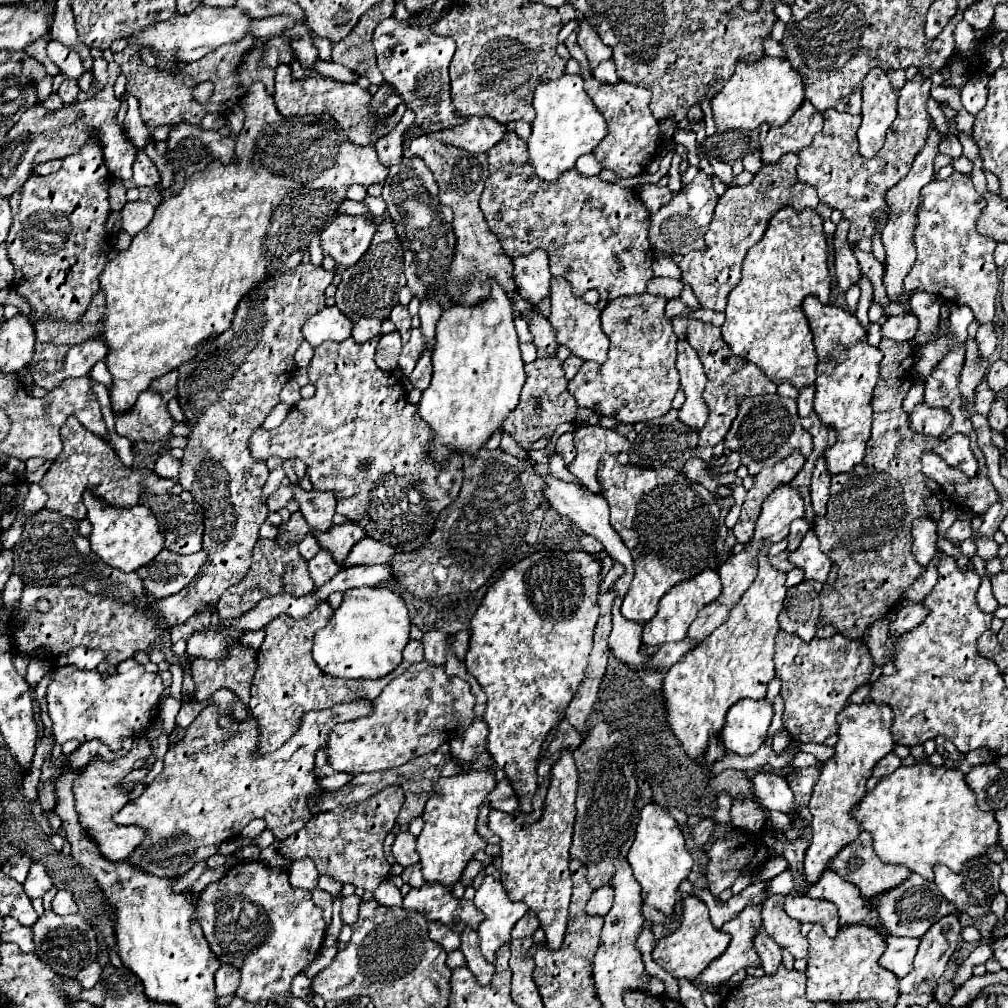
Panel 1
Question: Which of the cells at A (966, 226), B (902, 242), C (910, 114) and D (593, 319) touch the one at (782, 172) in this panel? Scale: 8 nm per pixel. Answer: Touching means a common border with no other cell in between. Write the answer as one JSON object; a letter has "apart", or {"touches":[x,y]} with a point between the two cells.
{"A":"apart","B":"apart","C":{"touches":[805,183]},"D":"apart"}

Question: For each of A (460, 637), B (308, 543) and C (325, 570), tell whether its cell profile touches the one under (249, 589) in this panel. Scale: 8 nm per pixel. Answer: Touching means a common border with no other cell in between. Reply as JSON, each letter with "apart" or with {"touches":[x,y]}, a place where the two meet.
{"A":"apart","B":{"touches":[300,553]},"C":{"touches":[309,574]}}

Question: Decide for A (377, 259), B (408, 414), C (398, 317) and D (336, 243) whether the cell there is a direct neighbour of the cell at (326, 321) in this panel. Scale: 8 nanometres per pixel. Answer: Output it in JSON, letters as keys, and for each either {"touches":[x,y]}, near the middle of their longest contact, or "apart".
{"A":{"touches":[343,313]},"B":{"touches":[331,340]},"C":"apart","D":"apart"}

